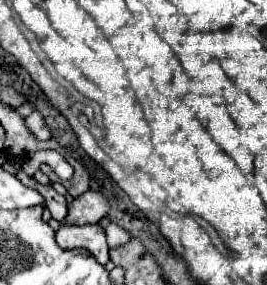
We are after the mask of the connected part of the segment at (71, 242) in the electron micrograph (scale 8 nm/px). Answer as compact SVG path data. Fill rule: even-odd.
M62 224L56 232L56 242L64 250L72 248L86 248L96 262L106 264L108 258L108 244L106 234L100 224L88 224L88 226L66 226Z

